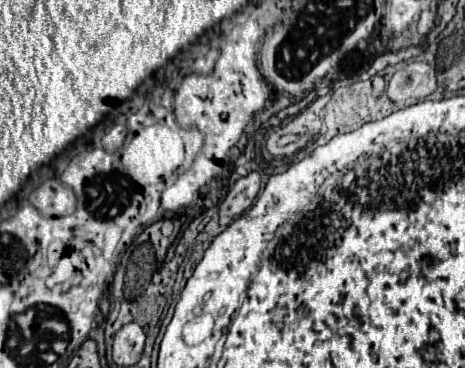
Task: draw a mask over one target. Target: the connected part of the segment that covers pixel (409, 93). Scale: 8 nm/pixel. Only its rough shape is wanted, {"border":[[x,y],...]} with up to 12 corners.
{"border":[[411,62],[387,84],[393,102],[423,100],[437,88],[427,62]]}

